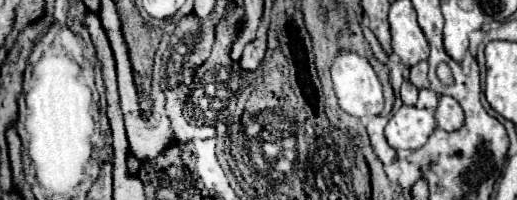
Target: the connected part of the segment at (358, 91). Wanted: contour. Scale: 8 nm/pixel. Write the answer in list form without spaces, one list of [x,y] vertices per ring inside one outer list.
[[[347,51],[339,53],[333,61],[331,77],[339,105],[349,115],[365,117],[383,111],[383,89],[365,57]]]

